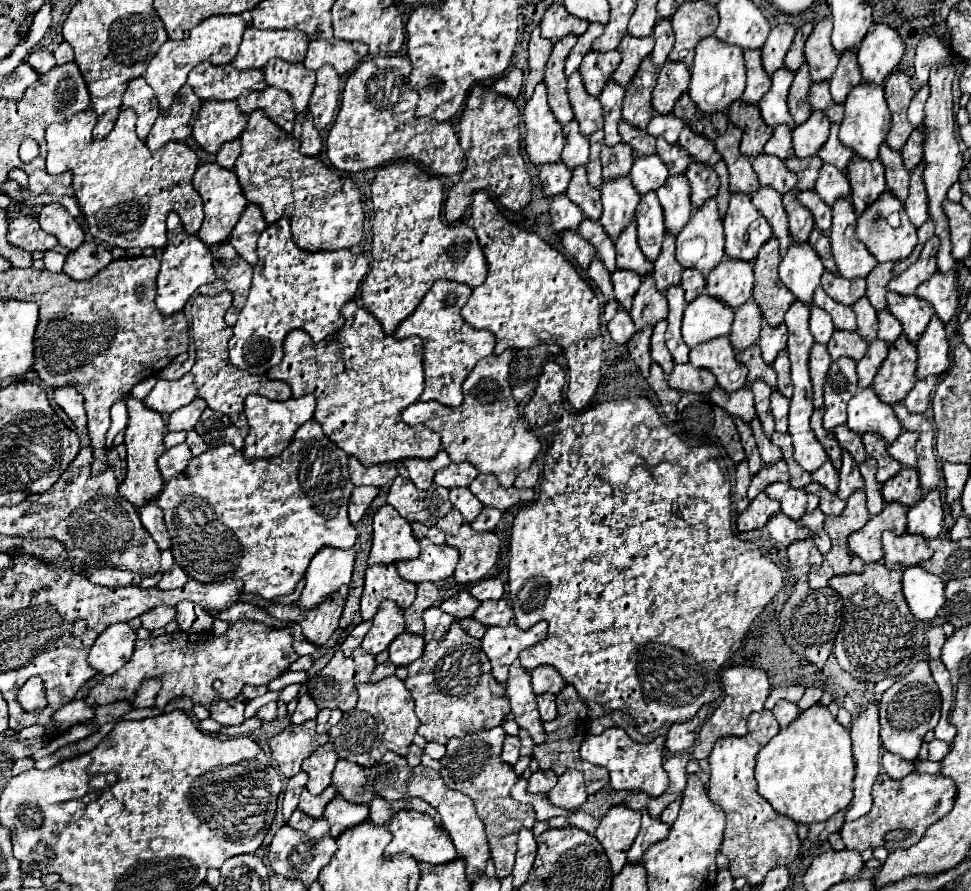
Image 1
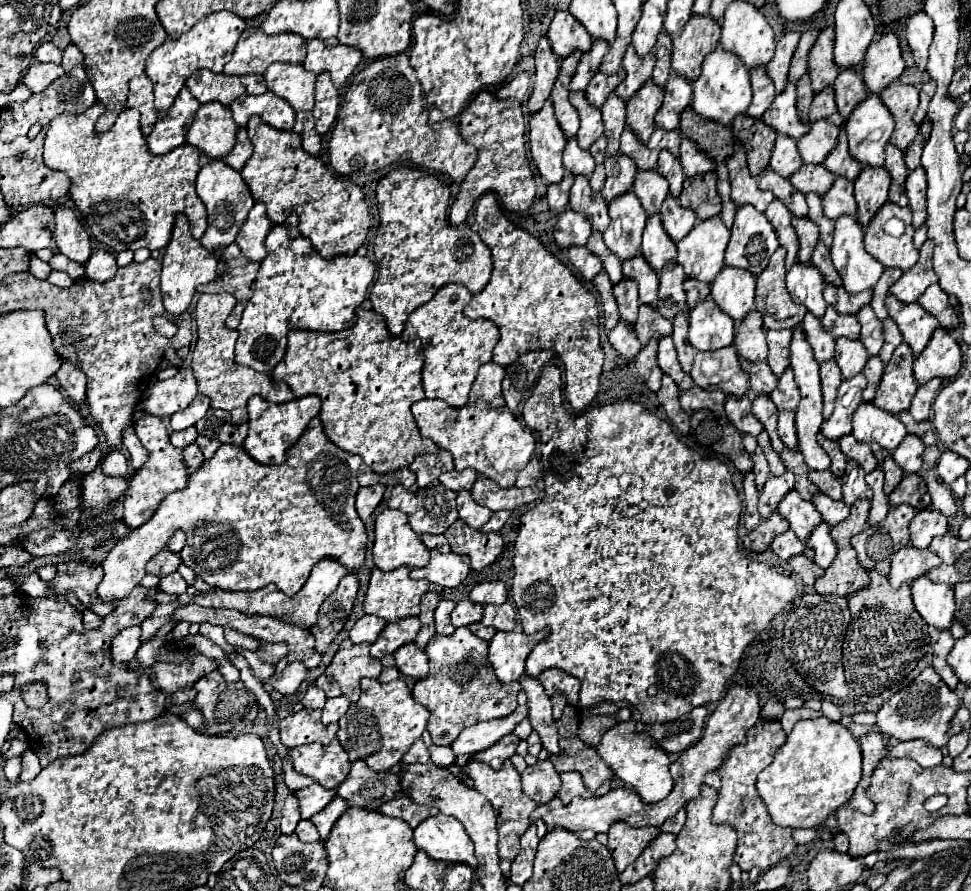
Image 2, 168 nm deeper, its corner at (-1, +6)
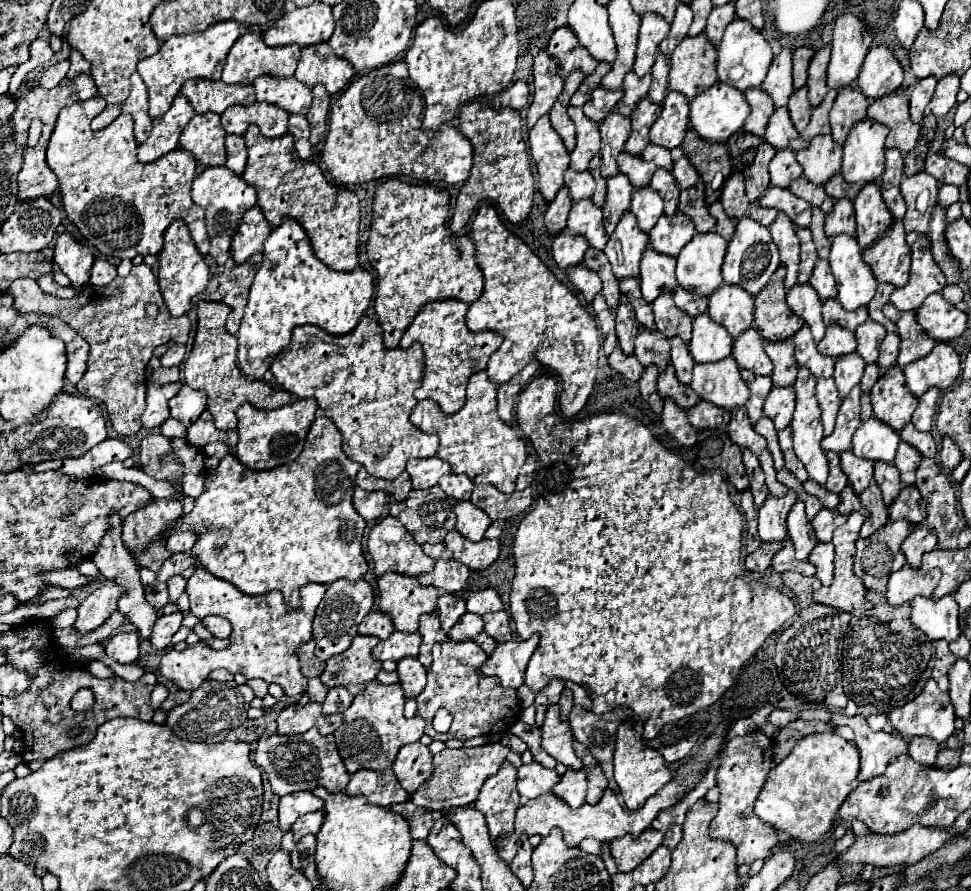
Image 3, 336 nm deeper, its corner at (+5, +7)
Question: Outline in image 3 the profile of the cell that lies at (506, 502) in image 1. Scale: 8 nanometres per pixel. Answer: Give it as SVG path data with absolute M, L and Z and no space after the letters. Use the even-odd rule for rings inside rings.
M476 485L470 499L476 507L486 511L492 521L510 519L522 511L528 511L532 505L530 487L524 491L514 491L512 495L504 495L492 485Z

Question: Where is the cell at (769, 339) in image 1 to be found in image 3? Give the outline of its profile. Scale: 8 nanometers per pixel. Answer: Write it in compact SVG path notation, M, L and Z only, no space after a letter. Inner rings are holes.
M776 341L776 343L766 343L766 355L774 363L774 373L772 373L772 383L774 387L790 387L794 385L796 377L796 365L794 365L794 341Z

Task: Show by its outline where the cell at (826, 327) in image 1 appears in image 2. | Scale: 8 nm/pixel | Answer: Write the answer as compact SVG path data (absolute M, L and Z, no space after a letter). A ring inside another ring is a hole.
M806 314L804 322L802 322L804 334L814 350L814 358L818 362L830 360L834 356L834 338L828 334L828 330L822 328L820 318L816 318L814 314Z

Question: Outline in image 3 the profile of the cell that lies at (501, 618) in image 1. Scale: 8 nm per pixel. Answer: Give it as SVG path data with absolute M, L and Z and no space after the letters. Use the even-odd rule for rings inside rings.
M498 611L498 613L486 613L484 617L484 631L496 639L498 643L510 641L512 639L512 629L510 629L510 617L506 611Z

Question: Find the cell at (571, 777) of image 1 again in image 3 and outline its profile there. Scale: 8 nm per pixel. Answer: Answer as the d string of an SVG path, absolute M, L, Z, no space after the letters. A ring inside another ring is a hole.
M568 769L560 781L554 785L554 793L568 803L570 807L578 807L586 803L586 789L588 789L588 781L586 781L586 773L584 771L574 771Z

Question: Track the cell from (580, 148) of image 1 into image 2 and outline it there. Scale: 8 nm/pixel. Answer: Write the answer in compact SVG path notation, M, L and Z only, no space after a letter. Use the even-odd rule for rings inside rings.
M568 138L564 148L564 168L572 174L584 174L590 176L594 170L594 158L588 150L582 150L576 142L576 138Z

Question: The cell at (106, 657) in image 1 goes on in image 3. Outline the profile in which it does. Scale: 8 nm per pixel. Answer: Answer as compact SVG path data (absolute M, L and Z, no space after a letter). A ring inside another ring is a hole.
M120 631L110 637L106 645L106 655L118 663L134 663L140 655L140 639L136 631Z

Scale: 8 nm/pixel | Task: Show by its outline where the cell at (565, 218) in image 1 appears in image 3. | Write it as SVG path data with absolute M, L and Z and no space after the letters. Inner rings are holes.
M566 233L556 235L552 243L552 255L560 269L570 269L582 263L586 249L588 249L588 241L584 237L570 237Z

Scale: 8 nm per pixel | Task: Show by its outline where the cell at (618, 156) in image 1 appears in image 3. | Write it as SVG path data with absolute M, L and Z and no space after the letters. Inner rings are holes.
M622 173L608 179L608 195L606 195L606 203L602 207L604 227L606 227L608 237L610 237L610 233L614 233L614 225L618 225L622 213L626 213L630 209L632 189L634 187Z

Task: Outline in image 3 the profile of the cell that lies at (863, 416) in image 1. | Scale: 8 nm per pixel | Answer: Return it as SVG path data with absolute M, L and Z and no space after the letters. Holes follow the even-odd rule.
M870 417L866 423L858 427L854 435L852 451L862 459L892 463L896 457L898 443L900 443L900 435L894 429L890 429L876 417Z

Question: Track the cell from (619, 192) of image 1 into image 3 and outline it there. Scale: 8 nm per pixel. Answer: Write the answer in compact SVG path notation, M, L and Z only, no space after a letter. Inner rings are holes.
M624 213L616 231L608 239L604 253L612 265L614 277L638 277L642 253L648 249L648 235L642 233L636 225L634 213Z

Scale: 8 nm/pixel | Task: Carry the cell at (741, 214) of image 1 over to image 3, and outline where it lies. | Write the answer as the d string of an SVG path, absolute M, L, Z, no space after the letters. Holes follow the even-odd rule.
M750 217L740 219L736 225L736 233L734 233L732 241L728 243L726 259L722 265L724 283L738 285L738 287L746 289L750 295L758 295L766 287L766 281L770 281L770 277L778 269L778 265L780 265L778 247L774 245L770 231L766 227L762 227L760 223L752 221Z

